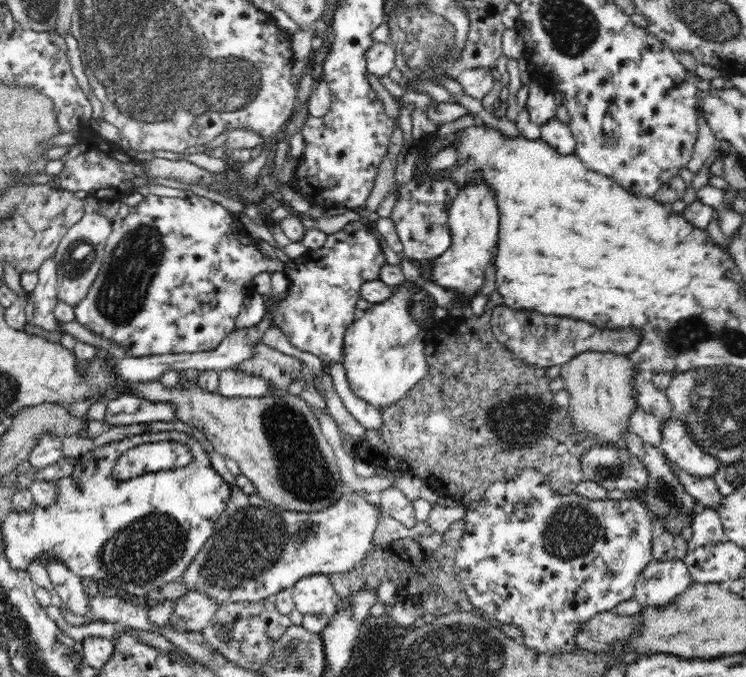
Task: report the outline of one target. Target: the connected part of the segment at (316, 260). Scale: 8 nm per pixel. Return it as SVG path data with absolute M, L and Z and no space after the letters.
M361 221L349 222L341 231L332 235L328 235L326 244L324 244L320 250L308 251L300 258L289 260L285 264L285 268L283 268L282 271L288 279L289 285L287 286L287 291L285 292L284 298L279 299L279 302L271 308L271 313L269 314L269 321L271 322L271 325L276 326L276 328L278 328L278 330L280 330L280 332L282 332L282 334L284 334L290 343L292 343L292 345L294 345L294 347L296 347L298 350L301 350L305 353L310 353L318 357L318 359L320 359L322 362L342 363L344 357L344 338L346 331L348 328L350 328L350 326L352 326L352 324L354 324L354 321L359 314L358 310L356 309L356 302L358 302L359 299L361 286L366 282L378 280L380 269L385 264L386 261L384 255L380 252L380 247L378 241L376 240L376 236L374 236L371 232L368 232L367 227L365 224L362 224Z

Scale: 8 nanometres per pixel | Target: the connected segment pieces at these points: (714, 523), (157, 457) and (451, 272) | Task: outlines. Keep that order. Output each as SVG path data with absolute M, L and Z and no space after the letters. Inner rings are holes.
M714 508L696 512L691 522L692 540L695 547L716 545L727 540L719 514Z
M170 440L136 446L118 458L113 475L126 481L148 472L176 470L194 460L190 445Z
M470 181L460 185L454 202L449 206L448 228L452 235L452 244L442 256L434 259L431 276L439 287L458 293L458 303L466 305L469 296L480 290L486 265L494 258L494 248L498 246L498 226L500 210L496 202L496 192L490 188L490 184Z

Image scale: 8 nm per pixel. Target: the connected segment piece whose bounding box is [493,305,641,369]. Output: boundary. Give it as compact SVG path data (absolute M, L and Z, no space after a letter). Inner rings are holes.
M502 305L496 308L493 316L494 336L504 344L511 353L521 361L532 367L549 368L556 365L563 366L578 354L593 351L598 353L616 353L618 356L632 353L639 346L641 334L630 330L606 330L596 328L589 322L559 317L556 315L542 315L534 311L516 310Z

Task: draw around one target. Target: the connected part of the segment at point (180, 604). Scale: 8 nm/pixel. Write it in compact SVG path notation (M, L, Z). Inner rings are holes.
M190 589L175 600L170 623L189 632L200 632L216 614L218 600L206 592Z

